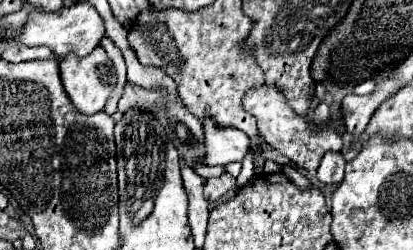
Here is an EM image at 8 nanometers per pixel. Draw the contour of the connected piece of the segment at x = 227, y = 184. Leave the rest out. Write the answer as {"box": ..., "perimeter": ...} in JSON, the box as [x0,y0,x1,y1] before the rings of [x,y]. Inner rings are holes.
{"box":[204,173,236,203],"perimeter":[[[224,173],[220,177],[214,177],[214,179],[208,179],[204,183],[204,195],[210,203],[216,203],[220,201],[222,197],[226,197],[226,193],[230,189],[236,189],[236,179],[230,175],[230,173]]]}

